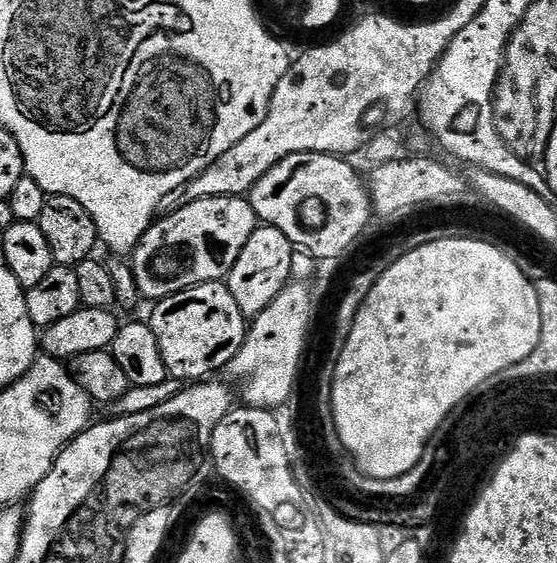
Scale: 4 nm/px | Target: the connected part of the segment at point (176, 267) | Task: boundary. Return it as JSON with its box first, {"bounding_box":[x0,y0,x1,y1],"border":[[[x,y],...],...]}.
{"bounding_box":[131,197,259,300],"border":[[[248,197],[208,198],[178,205],[174,214],[158,217],[131,255],[137,292],[142,299],[160,300],[192,286],[228,279],[243,244],[259,221]]]}

